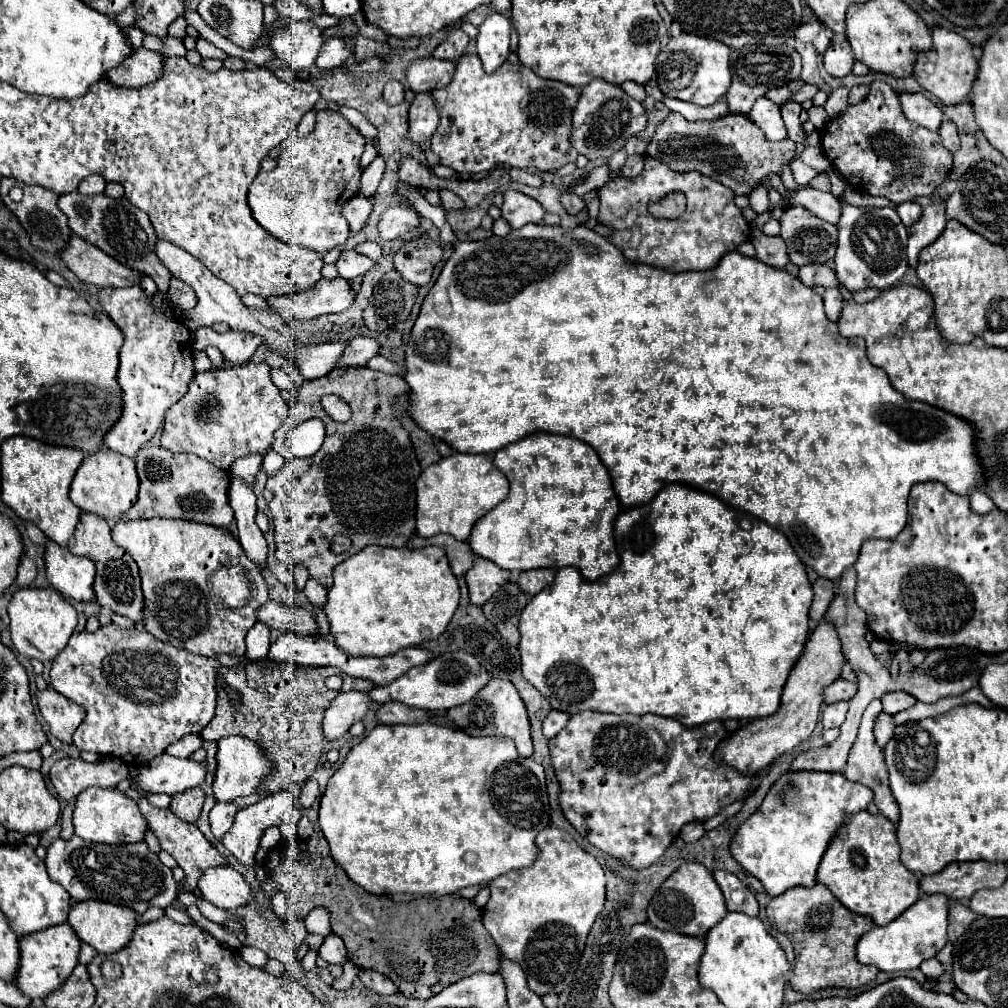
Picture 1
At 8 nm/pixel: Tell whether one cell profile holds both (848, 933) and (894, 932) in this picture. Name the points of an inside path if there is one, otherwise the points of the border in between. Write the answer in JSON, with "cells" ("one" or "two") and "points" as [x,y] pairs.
{"cells":"two","points":[[874,926],[873,929],[859,939],[856,946],[856,958],[859,963],[876,967],[880,972]]}

